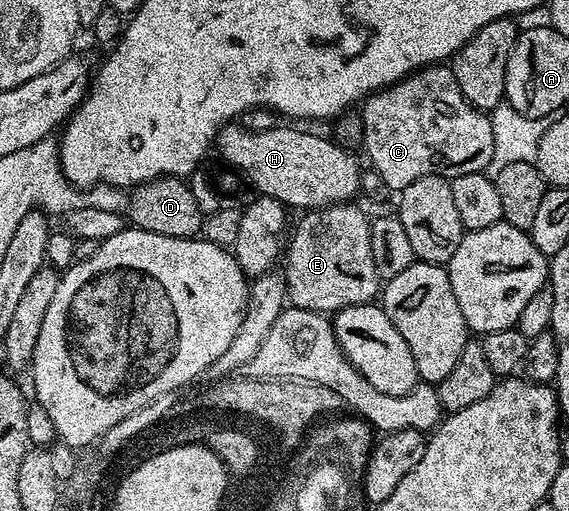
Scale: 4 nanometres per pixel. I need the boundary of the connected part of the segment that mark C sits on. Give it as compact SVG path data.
M451 65L425 66L401 82L369 94L362 103L362 109L362 143L368 153L367 165L376 171L389 191L405 190L422 176L441 174L451 180L463 174L479 174L490 164L494 153L491 120L485 111L475 110L466 96L462 96L462 88L458 88L458 80L454 80Z

